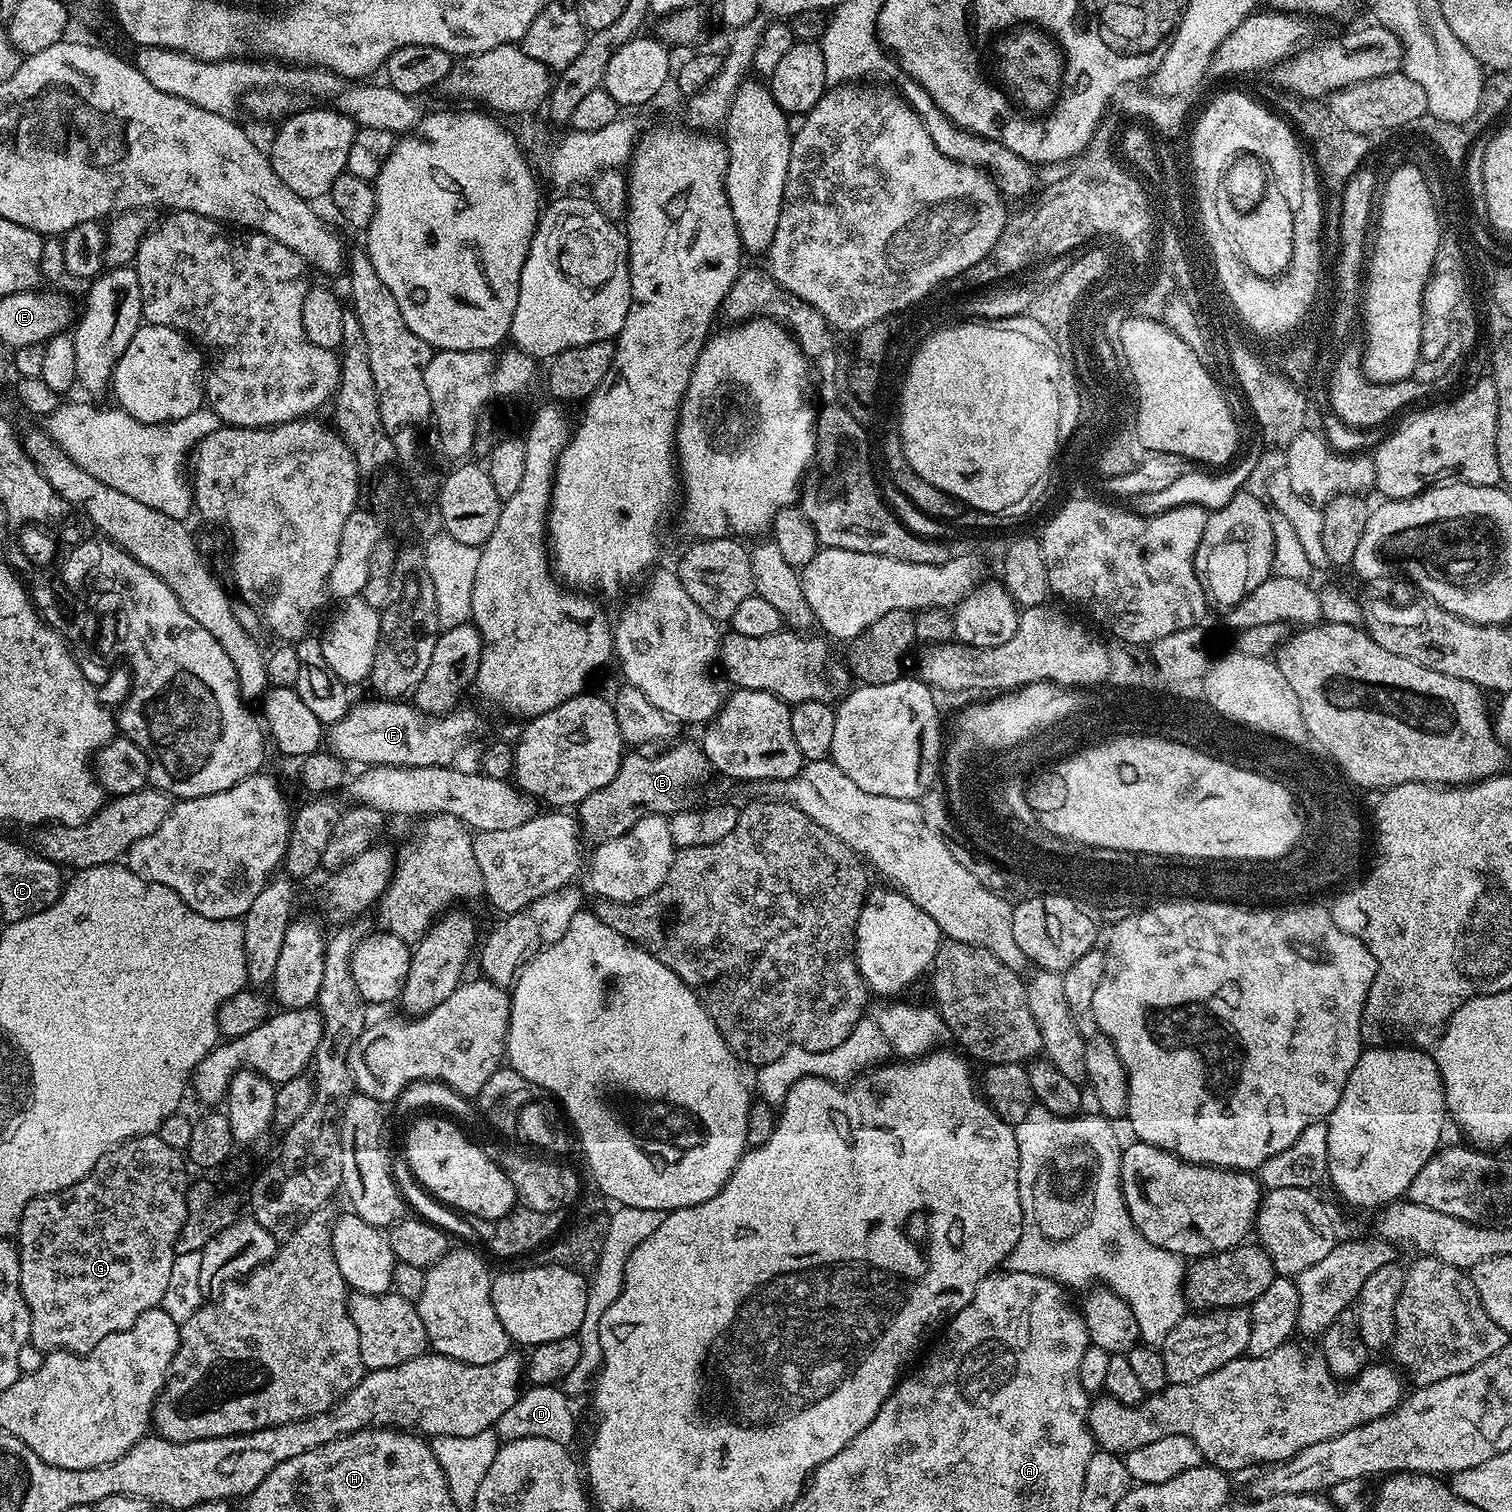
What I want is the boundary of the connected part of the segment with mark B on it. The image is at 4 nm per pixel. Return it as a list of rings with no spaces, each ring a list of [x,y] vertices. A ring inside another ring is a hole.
[[[684,740],[681,744],[673,743],[671,746],[673,748],[668,748],[665,752],[656,752],[660,750],[632,750],[625,755],[621,766],[620,772],[617,774],[614,779],[607,784],[606,786],[602,786],[602,790],[594,790],[594,794],[590,794],[586,800],[583,800],[582,803],[578,806],[578,827],[582,833],[583,839],[585,841],[588,840],[590,842],[589,845],[595,846],[597,844],[601,844],[602,842],[610,842],[614,838],[622,838],[622,834],[626,834],[626,830],[630,830],[637,824],[641,818],[644,816],[663,816],[665,818],[672,815],[674,812],[680,812],[683,808],[695,805],[697,803],[696,800],[696,790],[701,784],[704,784],[708,780],[708,772],[710,773],[710,765],[708,759],[706,758],[706,754],[704,753],[703,747],[699,743],[691,744],[690,741]]]

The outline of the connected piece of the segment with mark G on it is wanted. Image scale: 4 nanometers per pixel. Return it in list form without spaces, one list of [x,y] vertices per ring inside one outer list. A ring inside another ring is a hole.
[[[159,1134],[136,1136],[132,1140],[122,1142],[102,1158],[98,1158],[94,1170],[90,1170],[90,1174],[74,1182],[74,1186],[64,1188],[61,1192],[49,1192],[46,1196],[35,1196],[29,1202],[20,1219],[18,1247],[20,1250],[20,1289],[22,1298],[30,1310],[31,1347],[36,1347],[40,1354],[54,1351],[83,1354],[94,1350],[94,1346],[98,1346],[102,1338],[110,1338],[110,1334],[130,1330],[130,1326],[134,1326],[134,1322],[138,1322],[138,1318],[146,1314],[146,1310],[160,1307],[162,1294],[166,1294],[166,1285],[170,1278],[170,1266],[174,1266],[174,1258],[178,1254],[176,1240],[188,1219],[186,1198],[190,1177],[184,1169],[184,1164],[186,1165],[186,1160],[181,1149],[166,1146],[166,1142],[162,1142]]]

